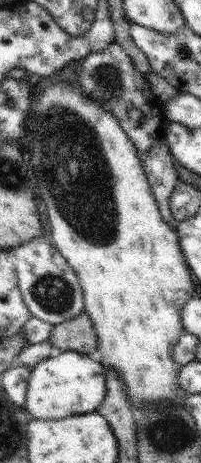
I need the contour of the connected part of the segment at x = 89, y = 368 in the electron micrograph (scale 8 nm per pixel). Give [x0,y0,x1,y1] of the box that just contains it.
[24,352,107,420]

